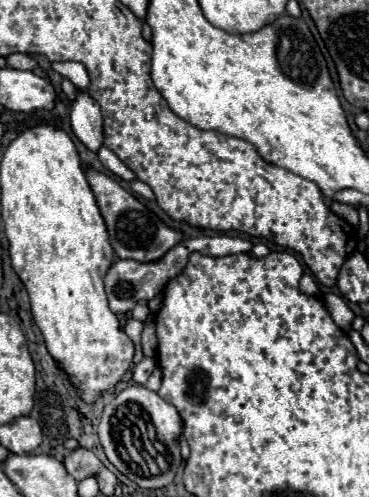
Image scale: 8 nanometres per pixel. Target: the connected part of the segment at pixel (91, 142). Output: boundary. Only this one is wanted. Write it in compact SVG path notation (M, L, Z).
M77 90L71 102L71 128L73 134L93 152L103 146L103 118L99 104L83 90Z

